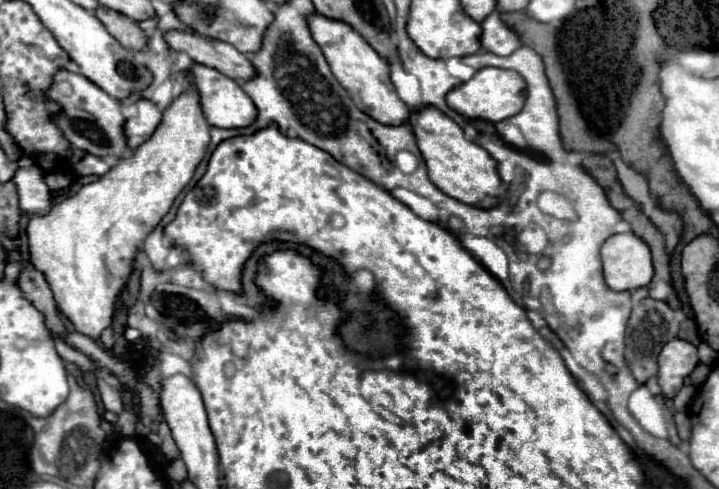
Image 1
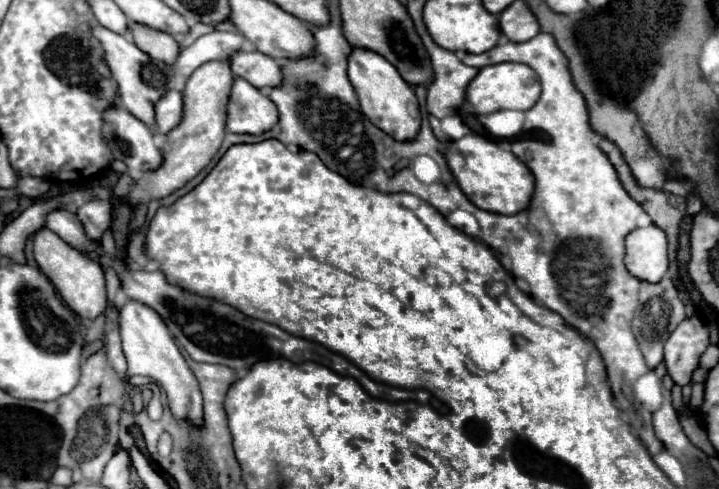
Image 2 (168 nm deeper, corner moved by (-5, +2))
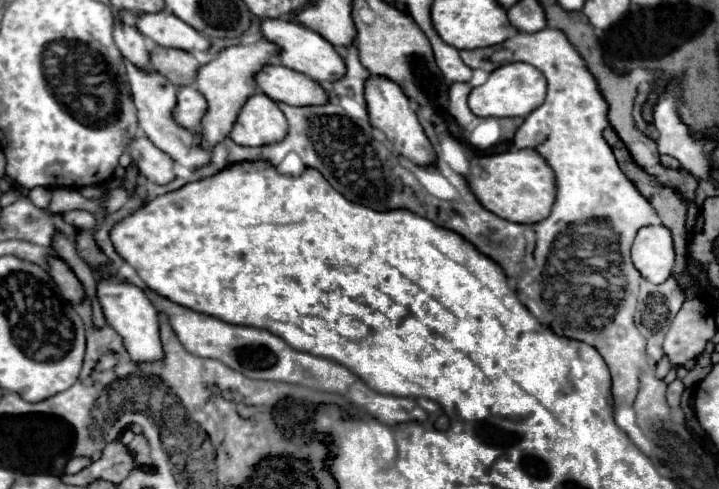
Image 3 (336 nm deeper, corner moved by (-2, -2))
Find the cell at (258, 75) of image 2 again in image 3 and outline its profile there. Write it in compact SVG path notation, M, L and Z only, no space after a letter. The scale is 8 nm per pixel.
M282 64L264 66L256 76L256 82L266 96L290 106L322 106L330 100L316 80Z

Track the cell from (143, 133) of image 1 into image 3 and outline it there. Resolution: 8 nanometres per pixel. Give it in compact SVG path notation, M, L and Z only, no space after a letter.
M184 86L178 92L178 108L176 108L176 122L184 128L198 130L202 116L206 114L206 100L194 86Z

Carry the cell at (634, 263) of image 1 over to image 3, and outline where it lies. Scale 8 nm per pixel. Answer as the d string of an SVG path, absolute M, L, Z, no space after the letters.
M646 226L638 232L632 246L632 262L646 280L654 284L666 282L672 276L674 258L672 232L666 226Z

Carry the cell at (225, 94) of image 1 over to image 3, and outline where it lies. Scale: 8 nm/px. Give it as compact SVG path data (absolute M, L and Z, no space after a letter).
M256 92L246 100L230 138L240 146L268 146L284 140L286 134L288 122L278 104L266 94Z

